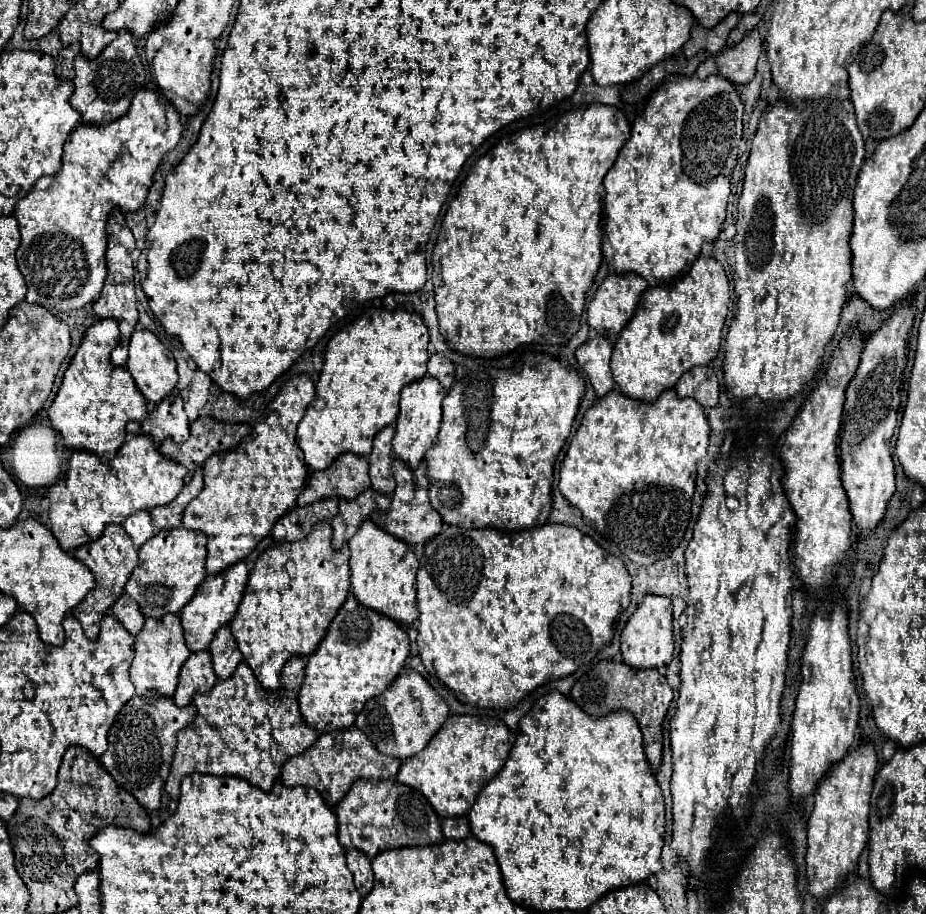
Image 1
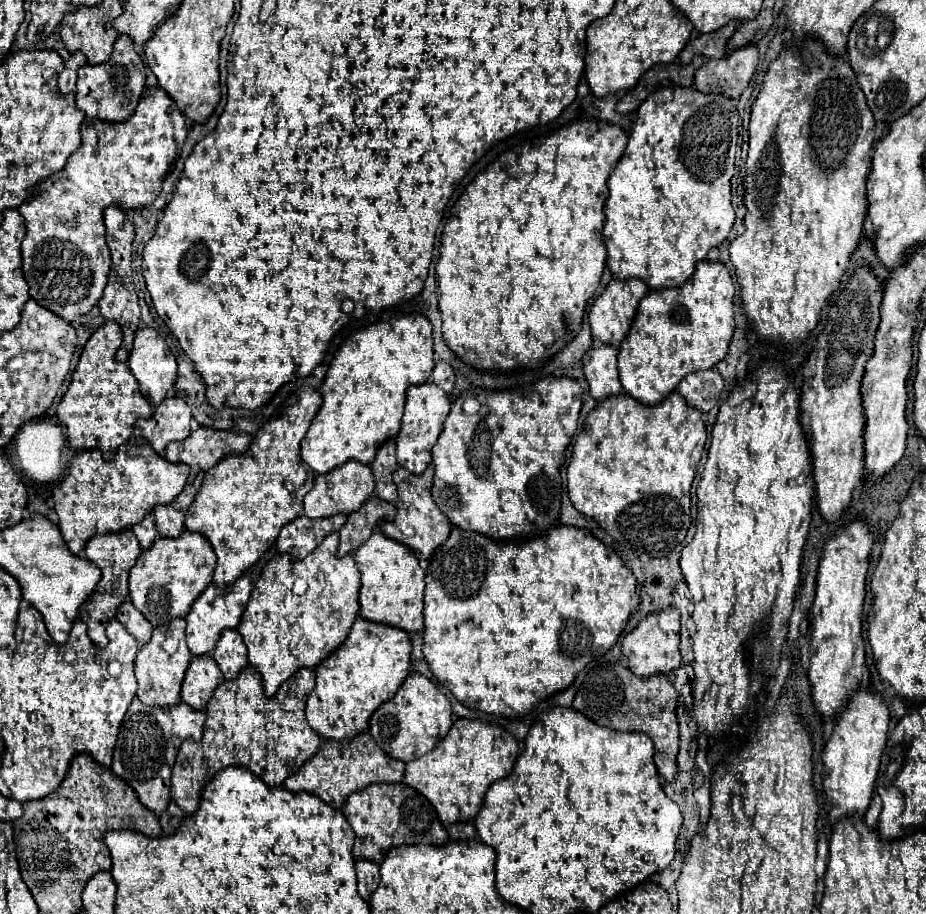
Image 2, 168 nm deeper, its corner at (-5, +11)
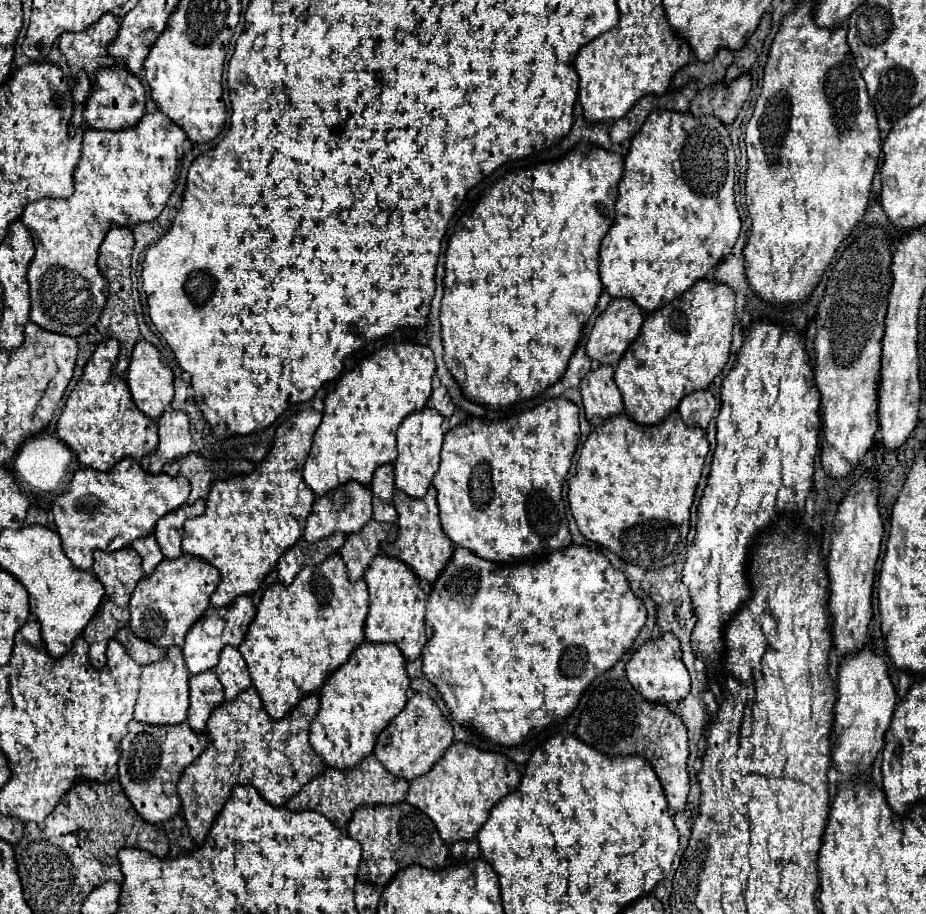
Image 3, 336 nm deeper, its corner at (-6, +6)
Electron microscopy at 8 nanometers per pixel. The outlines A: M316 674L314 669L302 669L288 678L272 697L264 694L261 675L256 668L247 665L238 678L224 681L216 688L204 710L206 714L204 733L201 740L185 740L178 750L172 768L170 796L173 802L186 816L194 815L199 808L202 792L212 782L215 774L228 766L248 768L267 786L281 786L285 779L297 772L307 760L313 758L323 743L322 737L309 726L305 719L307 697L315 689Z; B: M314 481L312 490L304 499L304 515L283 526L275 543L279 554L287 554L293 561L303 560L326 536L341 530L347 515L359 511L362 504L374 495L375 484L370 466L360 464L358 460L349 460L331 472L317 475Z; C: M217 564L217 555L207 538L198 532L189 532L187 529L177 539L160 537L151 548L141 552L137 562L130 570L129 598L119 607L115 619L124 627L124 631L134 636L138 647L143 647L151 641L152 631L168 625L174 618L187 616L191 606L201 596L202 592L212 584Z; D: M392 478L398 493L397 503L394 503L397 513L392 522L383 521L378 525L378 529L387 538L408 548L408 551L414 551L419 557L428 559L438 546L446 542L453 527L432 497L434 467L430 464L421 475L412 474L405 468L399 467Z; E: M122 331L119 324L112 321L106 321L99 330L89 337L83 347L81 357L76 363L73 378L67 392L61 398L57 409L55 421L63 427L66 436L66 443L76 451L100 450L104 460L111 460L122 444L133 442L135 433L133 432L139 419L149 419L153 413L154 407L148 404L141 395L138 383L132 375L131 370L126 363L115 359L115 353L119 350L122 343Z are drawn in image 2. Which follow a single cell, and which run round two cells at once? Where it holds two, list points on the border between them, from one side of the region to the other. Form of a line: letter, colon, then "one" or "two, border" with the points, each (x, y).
A: one
B: two, border (304, 514), (307, 518), (328, 518), (336, 514), (346, 515)
C: two, border (129, 598), (129, 601), (147, 620), (152, 629)
D: one
E: one

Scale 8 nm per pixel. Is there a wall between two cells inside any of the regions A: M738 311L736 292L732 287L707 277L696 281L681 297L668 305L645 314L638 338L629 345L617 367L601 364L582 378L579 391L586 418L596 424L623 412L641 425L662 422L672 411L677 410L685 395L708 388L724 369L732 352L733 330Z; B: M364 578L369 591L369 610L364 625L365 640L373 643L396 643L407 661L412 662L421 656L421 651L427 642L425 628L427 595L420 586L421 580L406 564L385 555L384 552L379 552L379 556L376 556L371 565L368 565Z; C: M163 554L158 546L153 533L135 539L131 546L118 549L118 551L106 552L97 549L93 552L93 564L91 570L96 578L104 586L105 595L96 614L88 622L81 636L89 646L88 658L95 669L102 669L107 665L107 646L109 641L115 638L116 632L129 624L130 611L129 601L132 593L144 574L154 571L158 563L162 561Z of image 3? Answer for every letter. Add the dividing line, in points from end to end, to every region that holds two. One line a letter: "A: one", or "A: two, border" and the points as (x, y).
A: two, border (615, 368), (613, 379), (621, 394), (623, 411)
B: one
C: two, border (130, 546), (141, 559), (142, 571), (144, 573)

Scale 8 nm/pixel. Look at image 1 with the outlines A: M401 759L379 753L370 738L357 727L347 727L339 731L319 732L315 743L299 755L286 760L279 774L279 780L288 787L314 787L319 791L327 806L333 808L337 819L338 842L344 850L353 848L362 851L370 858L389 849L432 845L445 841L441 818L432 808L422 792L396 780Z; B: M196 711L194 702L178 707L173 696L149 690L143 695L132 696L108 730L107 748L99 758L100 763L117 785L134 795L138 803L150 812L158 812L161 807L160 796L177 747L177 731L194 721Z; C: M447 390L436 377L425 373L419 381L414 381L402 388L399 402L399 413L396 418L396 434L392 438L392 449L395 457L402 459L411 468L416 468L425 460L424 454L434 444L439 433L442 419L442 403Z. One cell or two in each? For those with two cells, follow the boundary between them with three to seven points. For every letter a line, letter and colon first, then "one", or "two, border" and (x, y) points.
A: two, border (394, 778), (359, 778), (333, 808)
B: one
C: one

